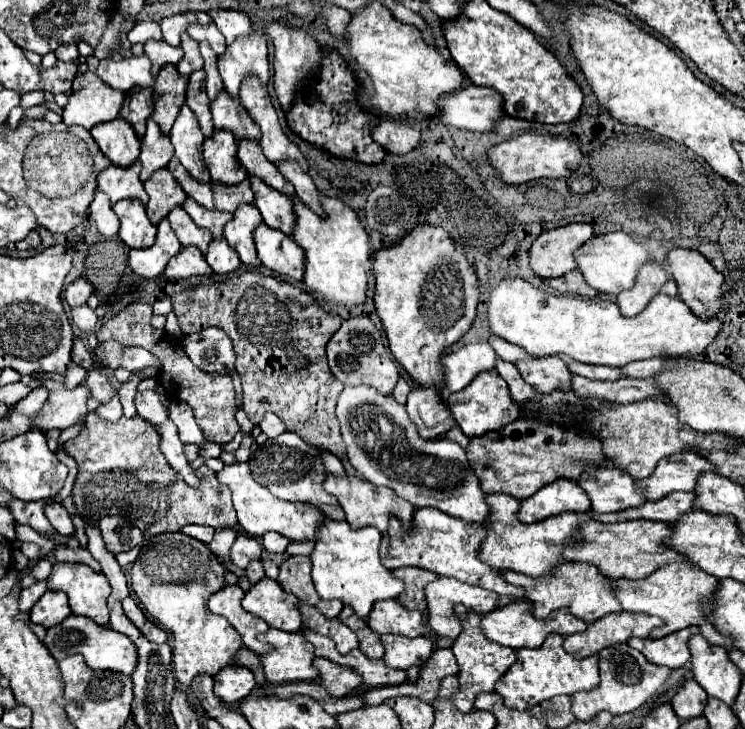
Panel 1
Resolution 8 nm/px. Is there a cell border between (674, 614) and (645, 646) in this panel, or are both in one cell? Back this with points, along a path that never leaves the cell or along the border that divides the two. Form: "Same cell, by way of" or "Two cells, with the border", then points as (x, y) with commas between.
Two cells, with the border (650, 637), (653, 639), (663, 638), (672, 634), (672, 632), (677, 632), (682, 630), (682, 628), (689, 628), (690, 626), (697, 626), (699, 628)

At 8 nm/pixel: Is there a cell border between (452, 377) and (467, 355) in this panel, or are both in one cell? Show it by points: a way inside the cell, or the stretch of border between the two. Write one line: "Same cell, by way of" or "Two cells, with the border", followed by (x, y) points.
Same cell, by way of (455, 365)

